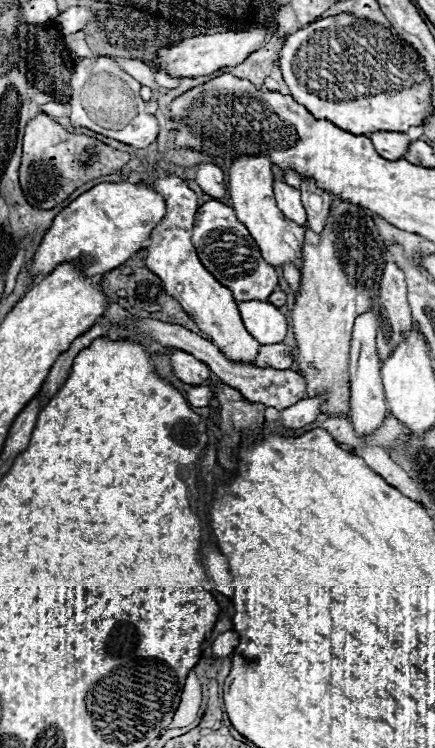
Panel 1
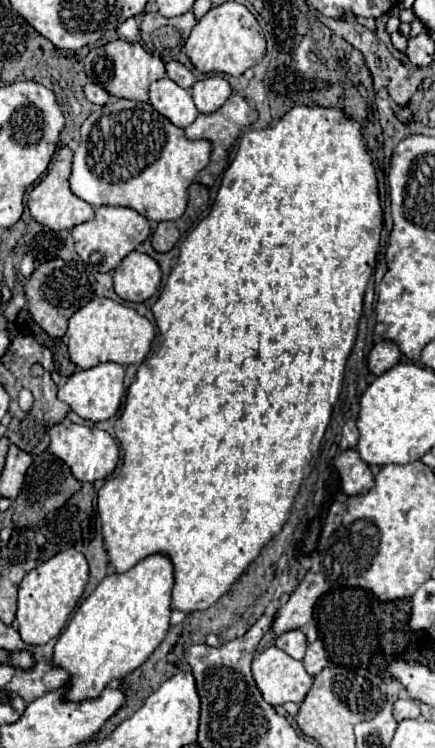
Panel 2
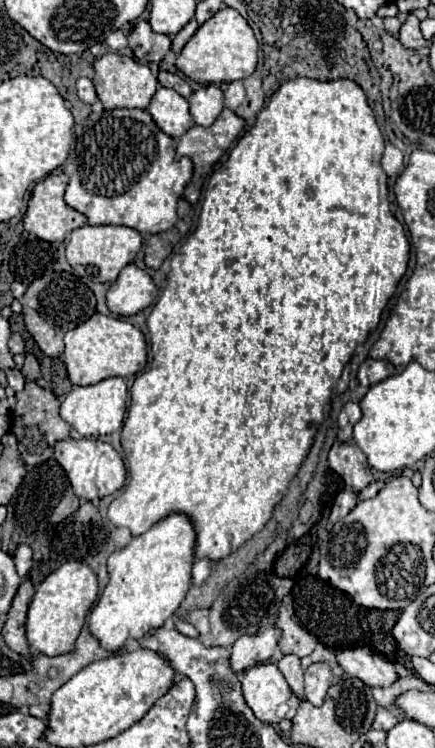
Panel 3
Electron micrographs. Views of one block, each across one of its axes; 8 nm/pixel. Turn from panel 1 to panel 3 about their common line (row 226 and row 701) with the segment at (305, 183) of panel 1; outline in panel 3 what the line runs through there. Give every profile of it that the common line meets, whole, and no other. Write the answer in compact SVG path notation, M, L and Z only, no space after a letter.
M326 662L310 664L304 674L304 696L314 706L320 706L326 698L330 684L334 682L334 674Z

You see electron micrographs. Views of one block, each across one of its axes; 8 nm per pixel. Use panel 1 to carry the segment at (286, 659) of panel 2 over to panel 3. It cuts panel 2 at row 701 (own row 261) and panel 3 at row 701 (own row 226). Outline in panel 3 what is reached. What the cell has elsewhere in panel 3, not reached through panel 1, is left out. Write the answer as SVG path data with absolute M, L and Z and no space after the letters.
M268 662L268 664L258 664L258 666L252 666L250 670L244 672L244 678L242 678L242 690L244 690L244 698L246 698L246 704L254 710L256 718L262 720L262 722L268 722L268 724L278 724L282 718L294 718L296 714L296 708L300 706L302 698L298 698L286 678L282 676L282 672L278 670L276 664Z

